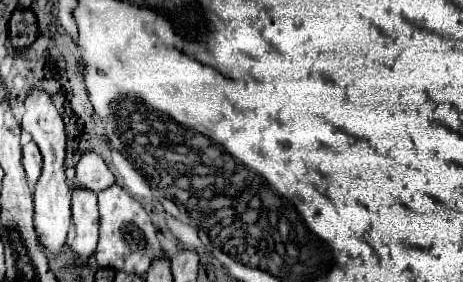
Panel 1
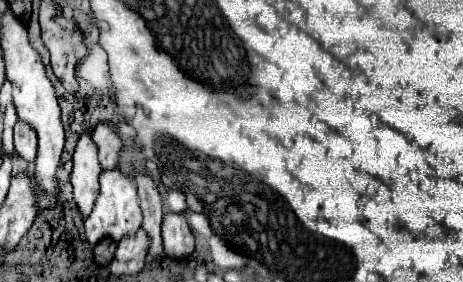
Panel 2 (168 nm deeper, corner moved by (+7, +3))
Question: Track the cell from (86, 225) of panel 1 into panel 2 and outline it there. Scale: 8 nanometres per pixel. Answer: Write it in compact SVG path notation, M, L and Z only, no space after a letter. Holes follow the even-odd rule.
M83 134L77 142L75 154L73 154L73 172L71 172L71 186L73 186L73 200L81 212L83 218L87 218L93 210L97 192L99 192L99 174L101 174L101 166L97 164L97 148L93 148L93 142L89 138L89 134Z

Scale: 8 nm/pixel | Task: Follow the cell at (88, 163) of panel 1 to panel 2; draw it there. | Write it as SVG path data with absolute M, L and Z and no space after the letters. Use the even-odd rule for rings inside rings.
M99 124L91 134L93 144L97 146L97 158L103 170L111 170L117 166L117 152L121 150L121 140L109 124Z

